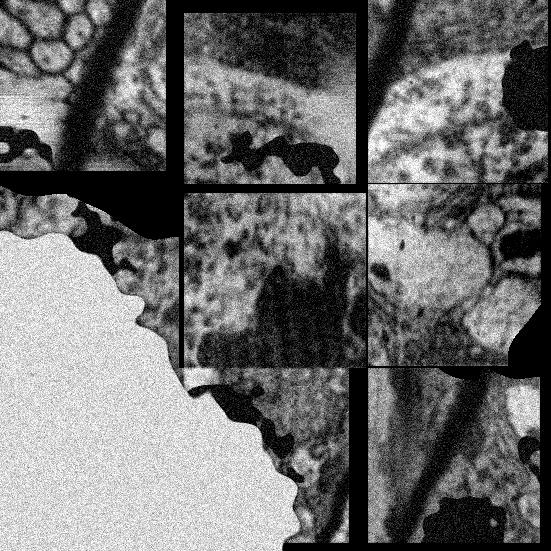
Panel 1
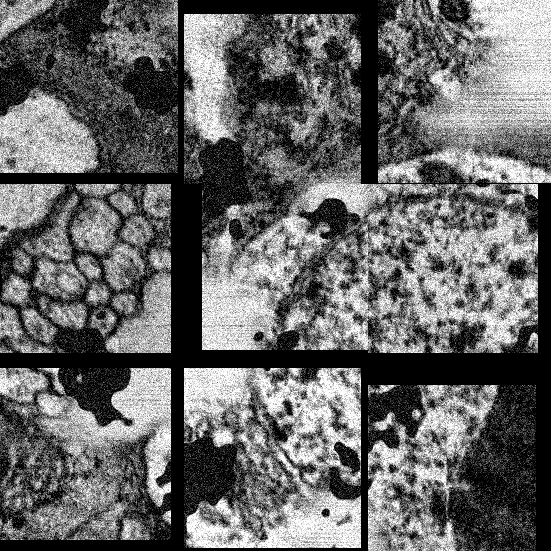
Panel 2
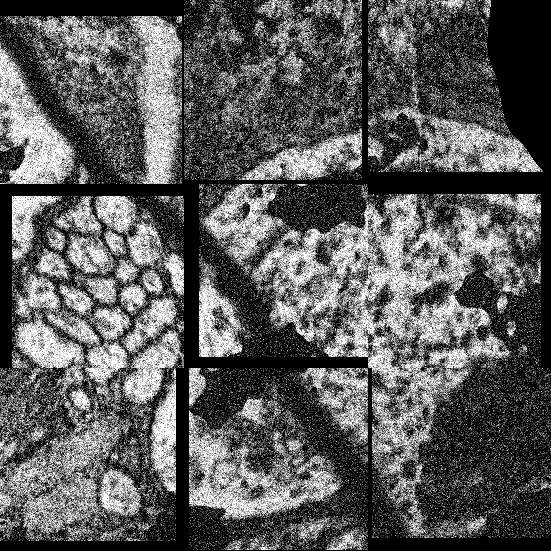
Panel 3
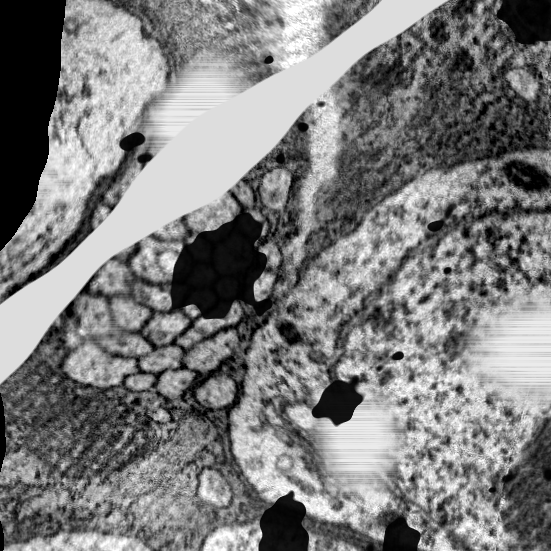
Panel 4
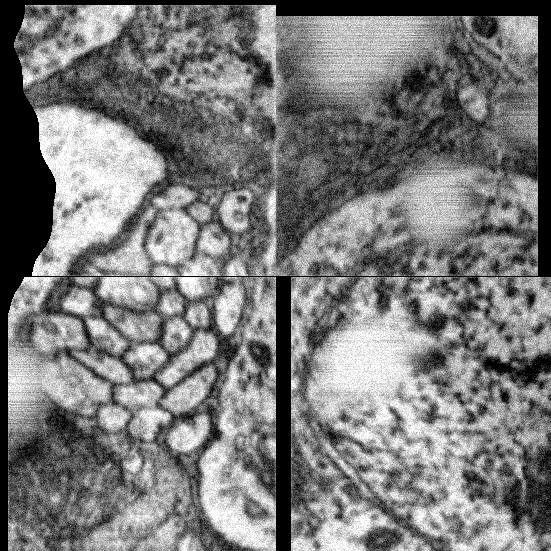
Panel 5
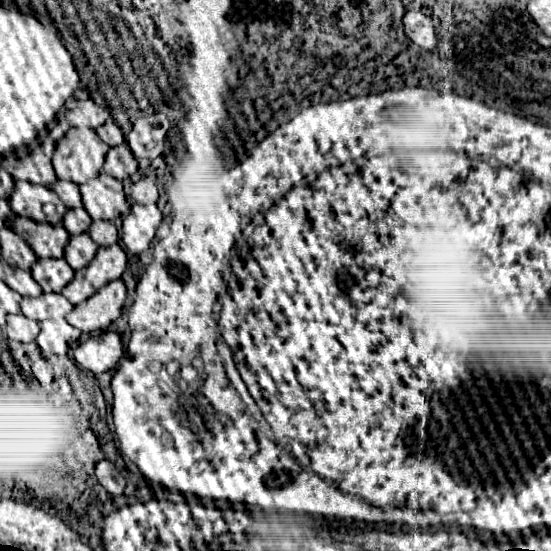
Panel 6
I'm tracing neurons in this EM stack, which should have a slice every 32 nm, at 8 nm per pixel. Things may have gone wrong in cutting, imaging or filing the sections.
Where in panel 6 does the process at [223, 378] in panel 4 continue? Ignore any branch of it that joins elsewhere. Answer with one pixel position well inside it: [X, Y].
[100, 354]

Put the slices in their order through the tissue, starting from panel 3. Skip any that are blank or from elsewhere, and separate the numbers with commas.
3, 4, 2, 5, 6, 1

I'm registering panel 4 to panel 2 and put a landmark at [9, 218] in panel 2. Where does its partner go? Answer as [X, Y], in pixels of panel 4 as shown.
[91, 161]

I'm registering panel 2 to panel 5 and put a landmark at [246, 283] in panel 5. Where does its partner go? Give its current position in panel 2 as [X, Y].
[206, 264]

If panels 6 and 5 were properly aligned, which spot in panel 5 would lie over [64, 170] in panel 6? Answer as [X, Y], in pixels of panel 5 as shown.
[155, 252]

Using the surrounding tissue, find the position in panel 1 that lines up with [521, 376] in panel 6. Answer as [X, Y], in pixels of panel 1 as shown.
[321, 343]

